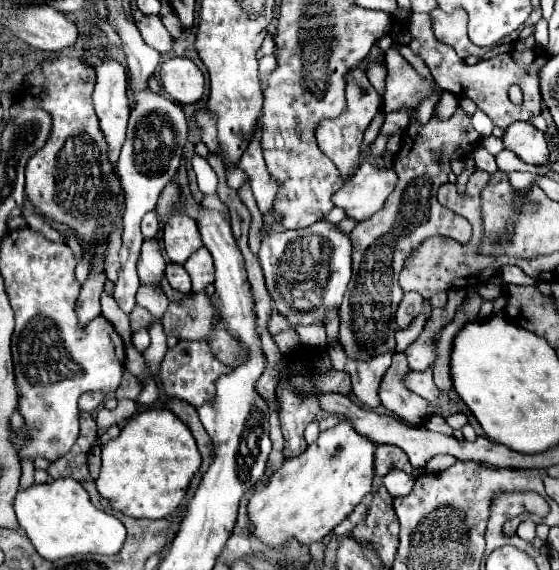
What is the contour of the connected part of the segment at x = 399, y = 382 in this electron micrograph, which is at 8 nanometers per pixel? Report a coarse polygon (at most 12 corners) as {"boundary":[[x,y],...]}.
{"boundary":[[405,355],[381,381],[385,409],[419,427],[427,417],[427,401],[405,387]]}

